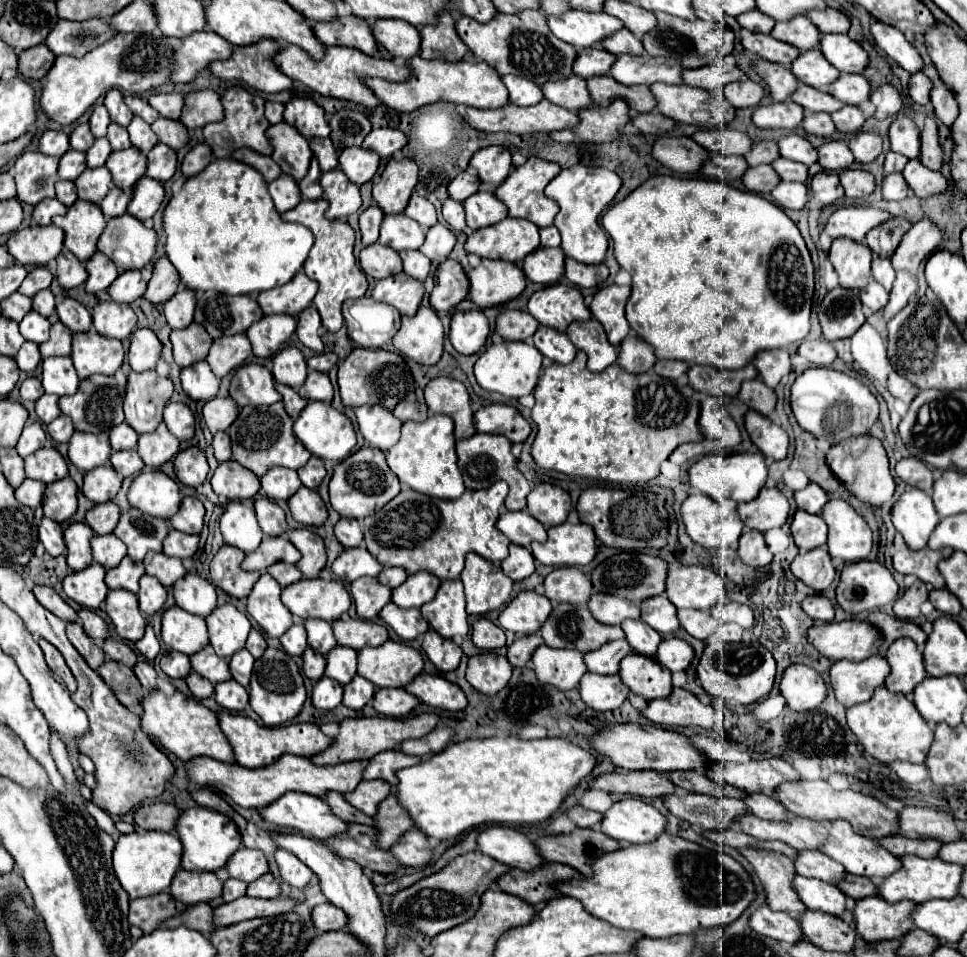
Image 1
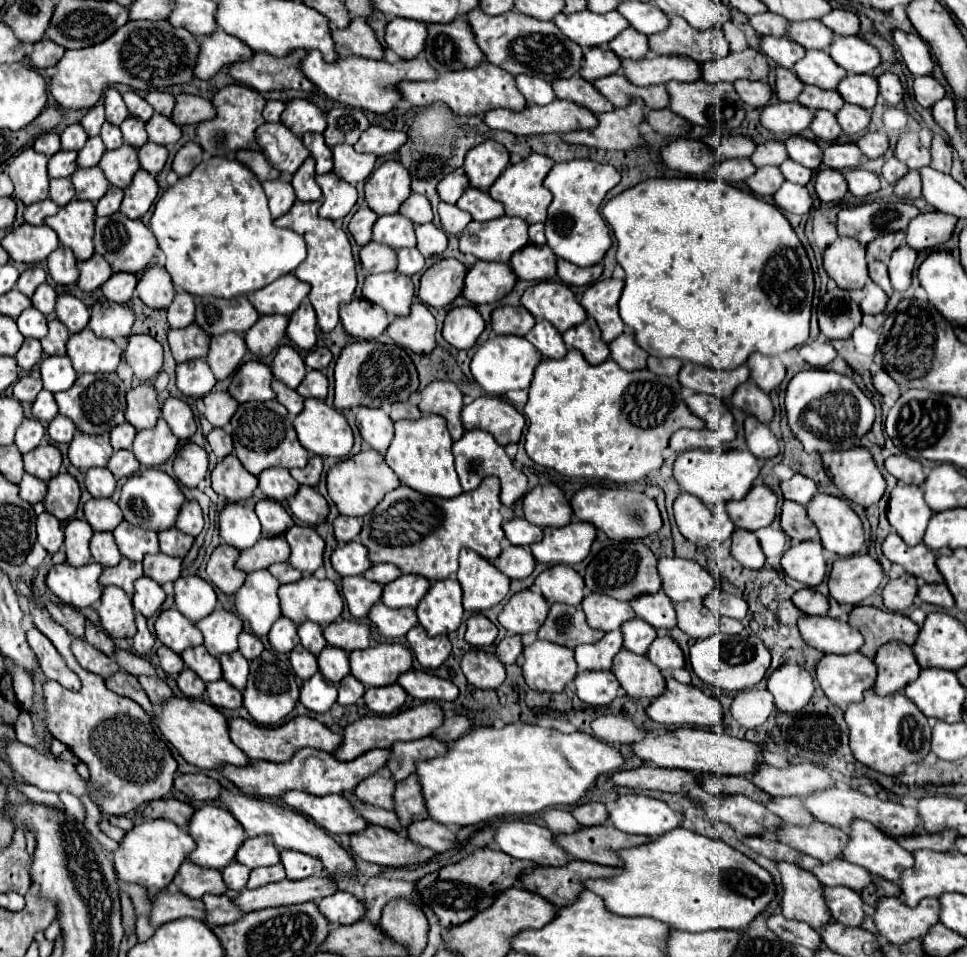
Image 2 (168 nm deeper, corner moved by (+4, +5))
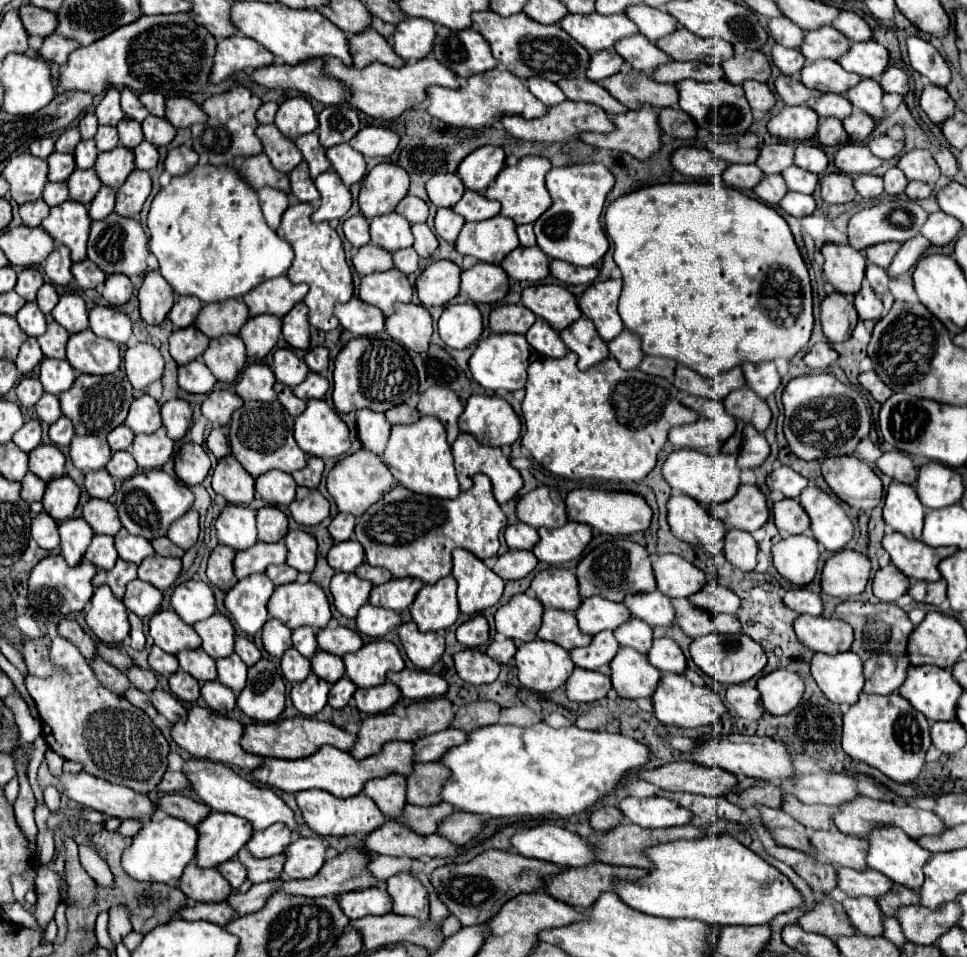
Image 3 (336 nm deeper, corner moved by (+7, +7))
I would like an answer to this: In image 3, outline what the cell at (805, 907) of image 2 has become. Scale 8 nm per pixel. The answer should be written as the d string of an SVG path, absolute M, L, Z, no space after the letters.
M830 895L818 897L814 909L810 909L802 917L798 917L796 923L804 931L826 935L830 939L834 939L836 935L854 935L854 929L852 929L852 923L850 923L846 911Z

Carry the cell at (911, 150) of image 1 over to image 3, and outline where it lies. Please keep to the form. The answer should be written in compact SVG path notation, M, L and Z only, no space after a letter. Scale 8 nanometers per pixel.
M926 149L908 151L906 155L902 155L898 159L898 167L904 171L904 175L908 179L924 181L924 183L930 183L930 185L934 185L938 181L938 177L940 177L938 165L932 159L930 151L926 151Z

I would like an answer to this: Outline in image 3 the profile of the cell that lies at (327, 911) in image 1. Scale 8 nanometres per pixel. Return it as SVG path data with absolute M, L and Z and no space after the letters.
M378 887L342 893L338 895L338 905L348 919L360 919L366 915L386 915L392 909L388 893Z

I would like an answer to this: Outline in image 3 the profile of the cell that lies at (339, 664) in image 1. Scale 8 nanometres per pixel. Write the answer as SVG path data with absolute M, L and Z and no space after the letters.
M318 649L314 657L310 659L312 663L312 673L318 675L320 679L326 679L328 683L336 683L344 675L344 661L338 655L332 655L328 651Z

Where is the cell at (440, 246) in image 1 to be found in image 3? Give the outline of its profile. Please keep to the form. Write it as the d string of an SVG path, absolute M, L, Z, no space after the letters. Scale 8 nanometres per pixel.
M416 223L412 225L412 233L414 233L414 249L420 257L432 257L432 253L438 247L438 237L434 235L434 231L426 225L426 223Z

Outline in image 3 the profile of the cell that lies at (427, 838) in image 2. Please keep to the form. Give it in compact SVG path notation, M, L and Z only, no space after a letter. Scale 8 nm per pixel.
M456 811L438 823L438 835L462 847L482 831L482 825L484 821L478 815L462 815L462 811Z

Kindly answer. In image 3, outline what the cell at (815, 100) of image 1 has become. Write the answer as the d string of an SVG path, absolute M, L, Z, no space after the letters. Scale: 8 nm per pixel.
M822 93L820 97L810 97L808 107L814 109L820 117L838 117L844 119L852 113L852 105L844 95L838 93Z

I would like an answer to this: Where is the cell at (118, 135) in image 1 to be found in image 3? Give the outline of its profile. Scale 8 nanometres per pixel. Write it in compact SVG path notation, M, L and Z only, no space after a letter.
M98 127L98 133L94 137L98 151L110 151L118 145L118 133L116 127Z

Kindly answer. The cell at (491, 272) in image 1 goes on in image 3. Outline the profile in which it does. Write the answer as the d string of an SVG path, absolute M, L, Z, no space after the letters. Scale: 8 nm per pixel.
M478 261L472 269L462 271L462 291L470 297L472 303L496 303L508 293L508 275L500 265Z

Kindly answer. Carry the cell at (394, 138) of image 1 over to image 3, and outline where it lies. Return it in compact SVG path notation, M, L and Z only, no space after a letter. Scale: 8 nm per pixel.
M364 127L360 129L350 145L360 151L364 157L388 157L396 151L398 147L398 133L386 127Z

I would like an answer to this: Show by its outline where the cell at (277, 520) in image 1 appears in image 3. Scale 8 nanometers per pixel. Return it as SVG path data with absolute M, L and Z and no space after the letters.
M274 505L258 509L258 541L274 543L288 533L288 517Z

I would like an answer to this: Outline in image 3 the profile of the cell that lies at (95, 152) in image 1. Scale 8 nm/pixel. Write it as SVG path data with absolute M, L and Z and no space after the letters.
M88 139L88 141L80 141L76 151L74 151L74 159L76 159L76 167L78 169L90 169L94 167L98 157L98 149L96 149L96 141Z

